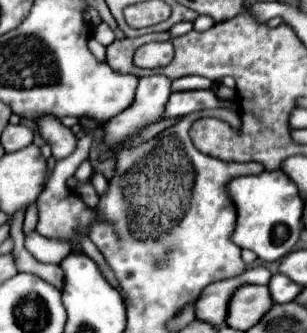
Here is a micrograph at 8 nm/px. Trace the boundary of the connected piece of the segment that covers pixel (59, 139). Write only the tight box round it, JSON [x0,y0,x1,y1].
[36,116,76,160]

